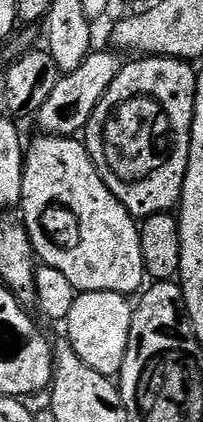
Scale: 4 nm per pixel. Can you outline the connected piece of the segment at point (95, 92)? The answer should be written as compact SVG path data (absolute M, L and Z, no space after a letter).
M93 51L84 60L82 67L61 76L54 91L50 91L50 99L46 99L46 103L42 103L42 107L35 114L34 120L40 124L41 134L50 137L76 137L83 134L94 115L96 104L103 99L114 79L118 79L118 75L125 67L125 58L120 58L123 56L119 52L111 52Z

